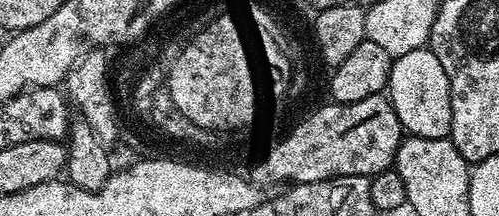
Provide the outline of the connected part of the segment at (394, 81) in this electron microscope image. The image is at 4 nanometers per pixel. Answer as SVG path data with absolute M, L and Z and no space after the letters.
M426 46L393 59L386 94L408 136L416 135L426 139L445 139L450 136L453 105L449 77L445 77L441 61L437 61L435 54Z

